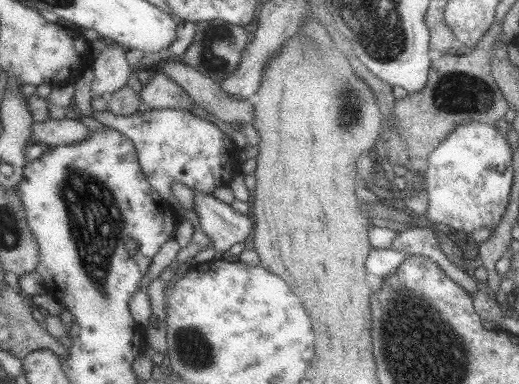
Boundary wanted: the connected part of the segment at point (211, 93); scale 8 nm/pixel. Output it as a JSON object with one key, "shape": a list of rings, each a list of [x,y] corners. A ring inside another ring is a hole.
{"shape":[[[175,58],[158,63],[156,70],[165,72],[169,79],[187,93],[189,99],[206,112],[225,123],[242,126],[253,121],[251,99],[233,98],[221,90],[216,81],[203,76],[194,67],[189,67]]]}

